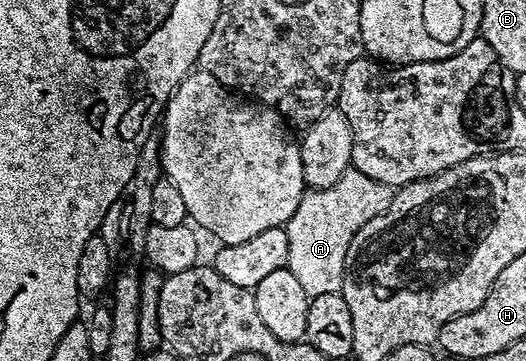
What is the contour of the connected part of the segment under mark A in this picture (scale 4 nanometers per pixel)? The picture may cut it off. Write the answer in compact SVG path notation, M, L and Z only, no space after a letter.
M350 167L330 186L309 189L303 194L299 207L295 207L295 215L291 215L283 228L289 244L287 267L299 279L309 298L341 292L351 239L363 223L371 223L375 215L383 215L391 207L394 192L394 186L379 183L379 179L370 179L363 171Z

